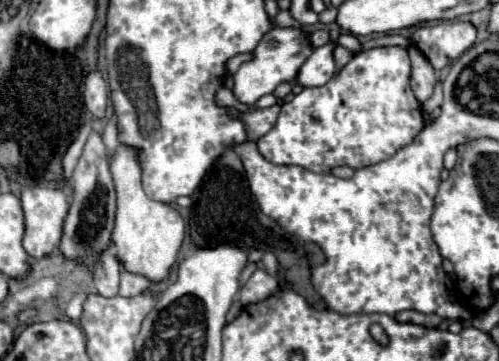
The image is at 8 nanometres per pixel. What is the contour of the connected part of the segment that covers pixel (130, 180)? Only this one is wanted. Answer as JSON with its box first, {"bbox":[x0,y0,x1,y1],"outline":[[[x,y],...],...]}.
{"bbox":[110,144,184,282],"outline":[[[118,144],[110,156],[110,172],[116,186],[116,222],[112,240],[116,244],[116,256],[128,272],[142,274],[152,282],[164,280],[174,264],[184,240],[184,220],[178,210],[166,202],[148,198],[142,190],[142,168],[138,162],[138,148]]]}

